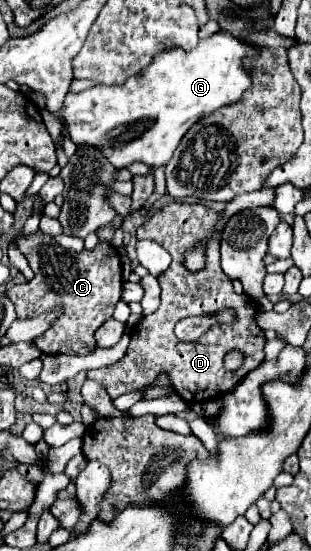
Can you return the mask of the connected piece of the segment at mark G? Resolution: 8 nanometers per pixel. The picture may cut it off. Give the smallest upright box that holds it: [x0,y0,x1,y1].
[61,32,259,170]

